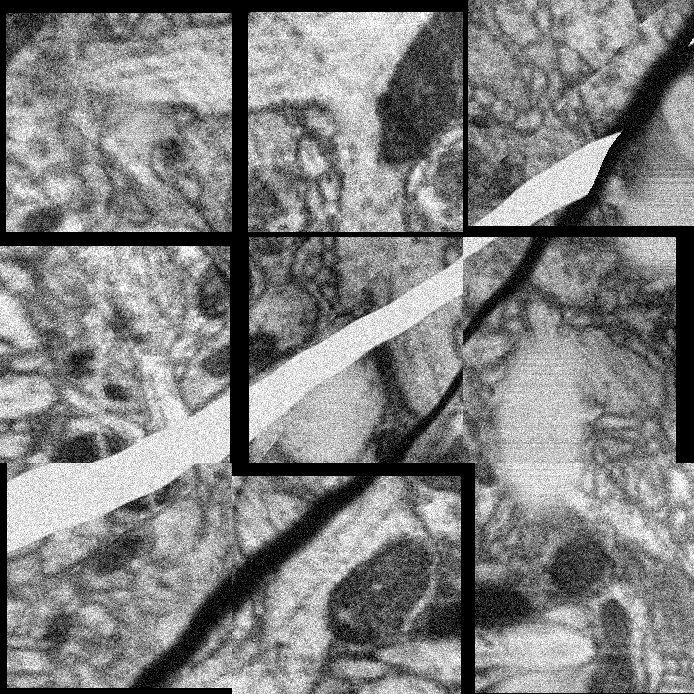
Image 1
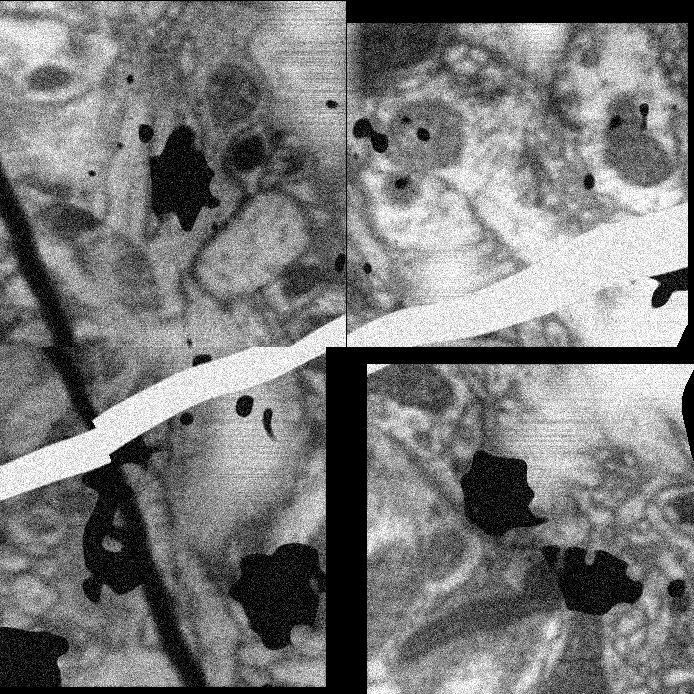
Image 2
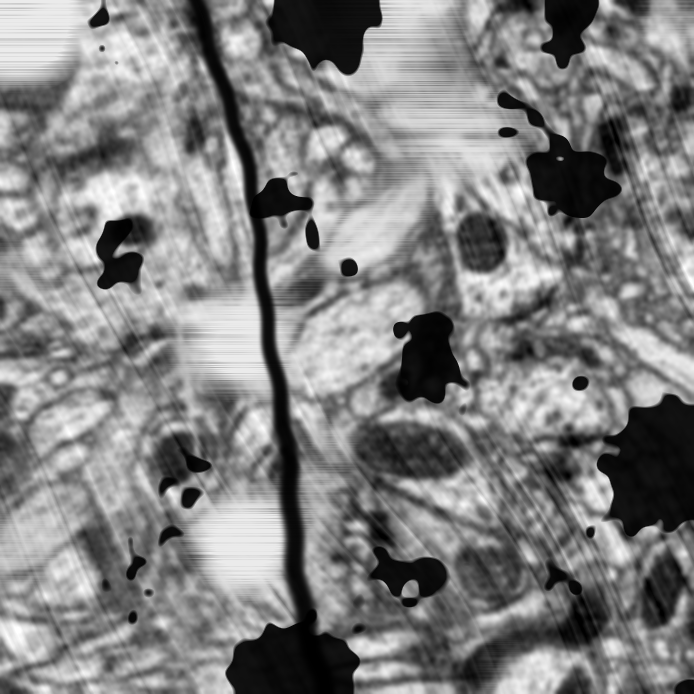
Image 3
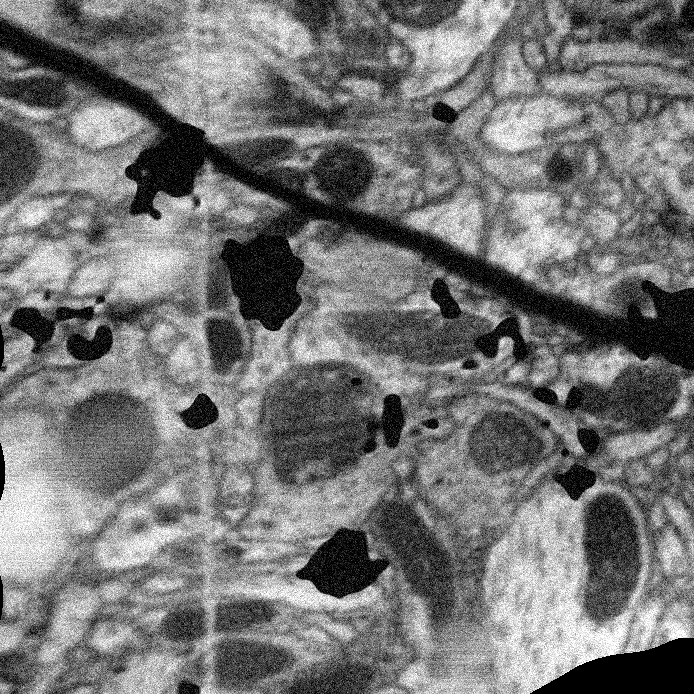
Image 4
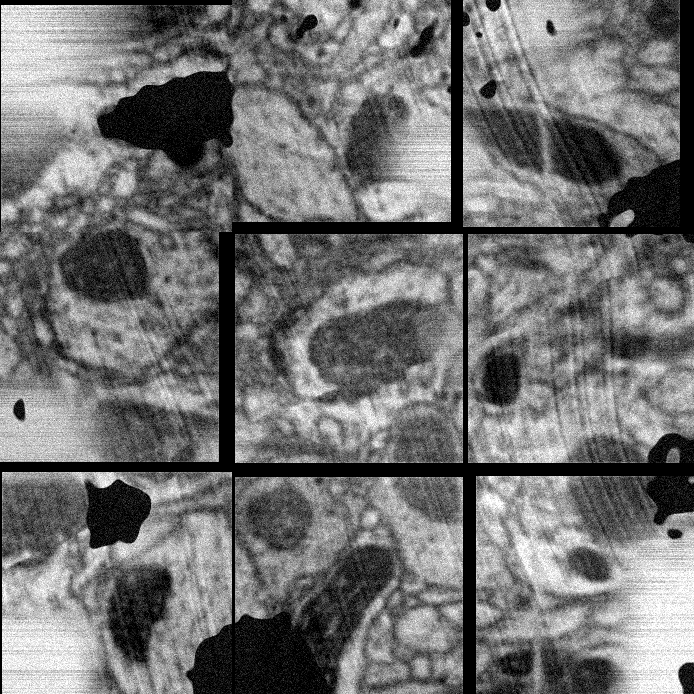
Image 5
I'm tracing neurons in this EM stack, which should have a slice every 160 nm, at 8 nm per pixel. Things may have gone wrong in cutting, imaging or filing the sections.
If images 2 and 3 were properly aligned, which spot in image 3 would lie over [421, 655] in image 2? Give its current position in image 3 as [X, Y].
[502, 662]

